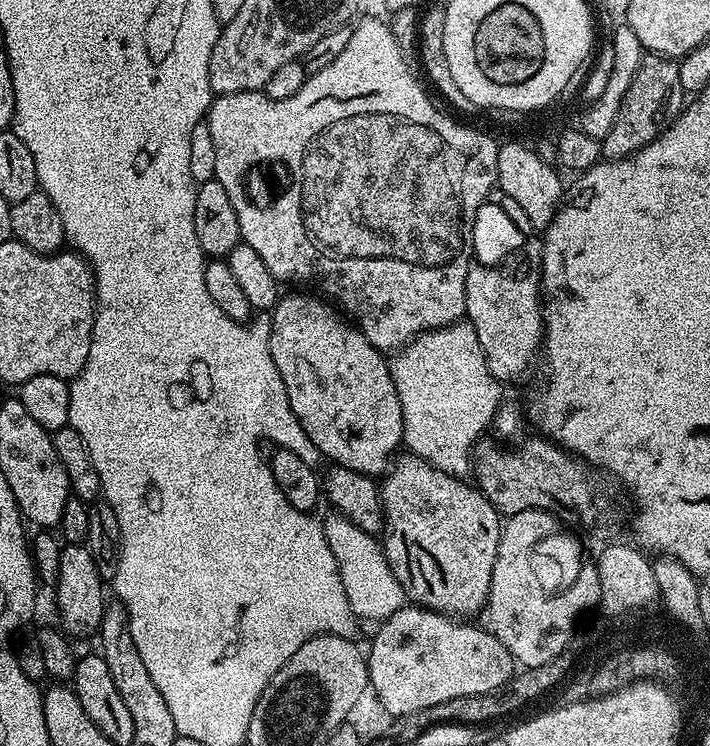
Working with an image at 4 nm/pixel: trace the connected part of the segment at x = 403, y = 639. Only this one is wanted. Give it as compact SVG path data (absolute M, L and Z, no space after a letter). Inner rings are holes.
M416 604L398 609L379 625L380 630L372 640L372 649L367 649L368 678L371 691L376 691L380 704L389 717L395 718L438 706L438 702L450 702L450 698L482 695L496 688L505 687L513 679L514 661L506 646L483 627L468 625L445 613L435 612Z

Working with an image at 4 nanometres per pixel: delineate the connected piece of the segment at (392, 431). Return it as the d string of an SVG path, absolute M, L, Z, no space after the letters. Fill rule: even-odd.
M284 294L270 312L270 358L274 358L278 374L282 374L288 410L296 415L302 430L306 430L306 438L318 446L325 461L333 460L333 465L373 478L383 477L397 455L396 447L399 449L404 439L402 402L398 402L389 361L384 361L385 353L374 347L355 323L345 319L331 303L320 300Z

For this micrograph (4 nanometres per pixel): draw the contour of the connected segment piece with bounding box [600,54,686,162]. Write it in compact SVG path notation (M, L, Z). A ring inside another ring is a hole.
M655 54L645 55L634 82L630 82L630 90L626 90L618 118L614 118L614 126L610 126L610 134L600 141L600 154L605 161L627 160L658 139L680 117L686 107L686 94L678 78L679 69L675 59Z

